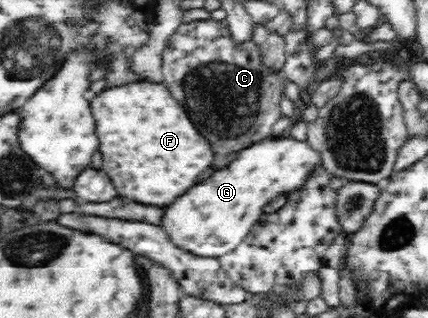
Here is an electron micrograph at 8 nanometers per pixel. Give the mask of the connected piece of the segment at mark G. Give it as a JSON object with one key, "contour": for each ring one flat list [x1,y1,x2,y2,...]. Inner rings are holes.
{"contour":[[283,136,269,137,262,140,262,143,256,142,242,149,242,153,238,153,238,157,232,163,228,163,228,167,218,169,214,175,202,179,198,185,186,189,180,197,176,197,170,205,166,205,162,209,160,229,164,231,168,241,174,247,178,247,178,250,203,259,204,257,219,259,236,249,250,233,250,228,257,224,257,219,264,212,264,205,272,199,272,196,281,191,290,193,292,188,303,182,307,171,316,162,319,162,319,157,311,147,308,147,306,141,300,143]]}

